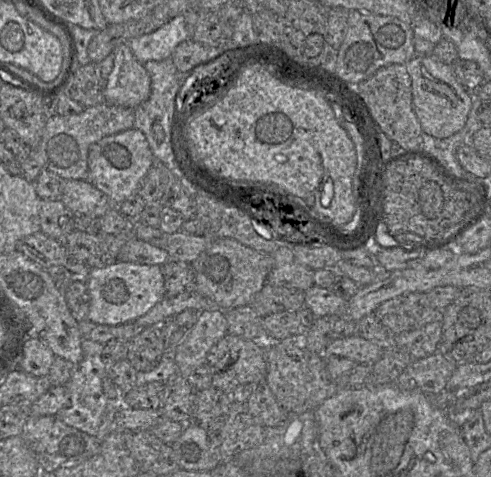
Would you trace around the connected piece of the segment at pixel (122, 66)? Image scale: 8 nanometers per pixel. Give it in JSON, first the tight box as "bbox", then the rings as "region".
{"bbox":[104,42,151,107],"region":[[[121,42],[114,50],[114,65],[106,80],[104,101],[136,107],[150,96],[151,79],[143,63],[139,62],[128,42]]]}

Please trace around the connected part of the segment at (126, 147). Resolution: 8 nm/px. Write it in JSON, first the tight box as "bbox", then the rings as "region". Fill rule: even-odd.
{"bbox":[88,127,154,205],"region":[[[136,127],[108,135],[93,143],[88,153],[88,179],[119,205],[135,194],[154,162],[154,155],[145,134]]]}

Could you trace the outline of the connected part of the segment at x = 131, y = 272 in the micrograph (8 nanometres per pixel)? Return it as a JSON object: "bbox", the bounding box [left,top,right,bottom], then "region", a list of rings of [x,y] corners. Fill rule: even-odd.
{"bbox":[86,261,164,325],"region":[[[116,261],[105,267],[91,268],[86,283],[90,296],[87,319],[101,325],[134,322],[164,297],[162,265]]]}

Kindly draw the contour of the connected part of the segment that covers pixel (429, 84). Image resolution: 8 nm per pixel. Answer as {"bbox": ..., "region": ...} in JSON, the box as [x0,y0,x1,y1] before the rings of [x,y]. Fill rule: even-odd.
{"bbox":[405,55,473,139],"region":[[[416,55],[405,66],[411,78],[413,110],[423,133],[444,139],[459,132],[466,124],[473,97],[458,83],[452,66],[431,55]]]}

